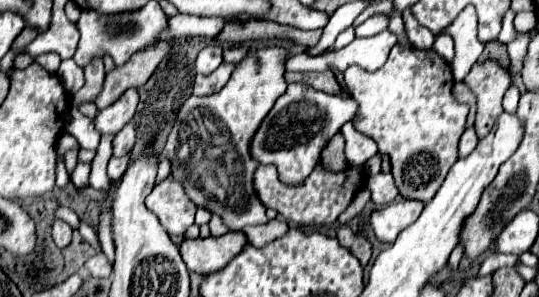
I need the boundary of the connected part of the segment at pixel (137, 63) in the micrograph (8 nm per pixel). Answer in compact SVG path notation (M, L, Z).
M161 41L161 45L157 43L155 47L141 49L125 65L117 65L113 71L109 71L105 75L101 93L95 97L97 109L101 111L115 103L129 87L141 87L157 69L165 53L169 53L169 45L171 41Z

